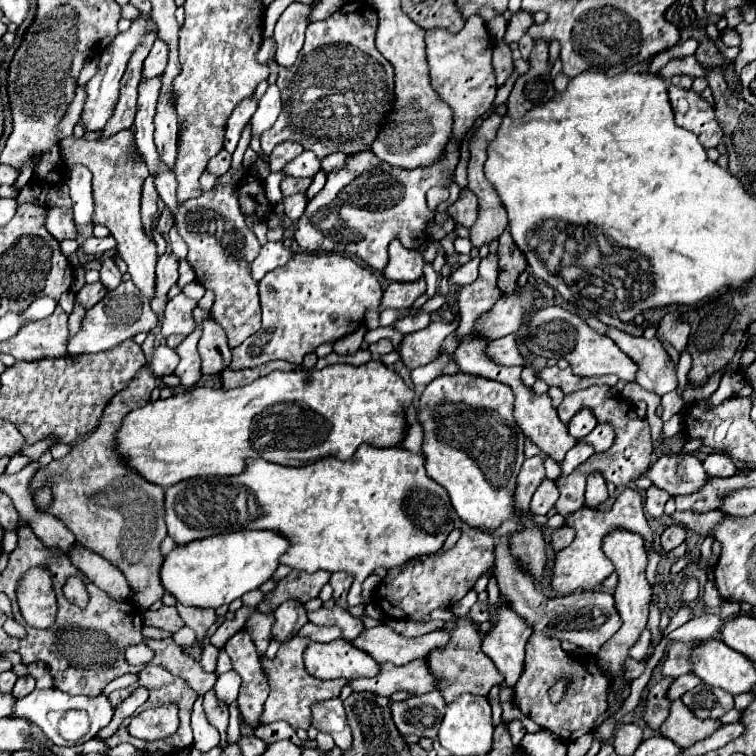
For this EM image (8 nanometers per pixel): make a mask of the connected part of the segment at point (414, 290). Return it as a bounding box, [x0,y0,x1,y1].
[380,277,426,310]

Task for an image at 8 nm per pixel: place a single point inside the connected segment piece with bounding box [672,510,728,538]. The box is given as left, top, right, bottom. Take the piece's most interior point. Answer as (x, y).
(702, 524)

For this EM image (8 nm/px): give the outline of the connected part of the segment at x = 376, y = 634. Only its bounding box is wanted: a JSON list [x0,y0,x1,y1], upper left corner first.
[352,626,448,666]

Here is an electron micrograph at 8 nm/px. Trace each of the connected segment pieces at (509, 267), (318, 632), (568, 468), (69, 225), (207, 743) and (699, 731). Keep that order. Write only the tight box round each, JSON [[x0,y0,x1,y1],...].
[[498,230,526,294],[296,624,340,642],[560,442,594,476],[46,208,76,240],[192,696,220,752],[660,700,722,748]]

